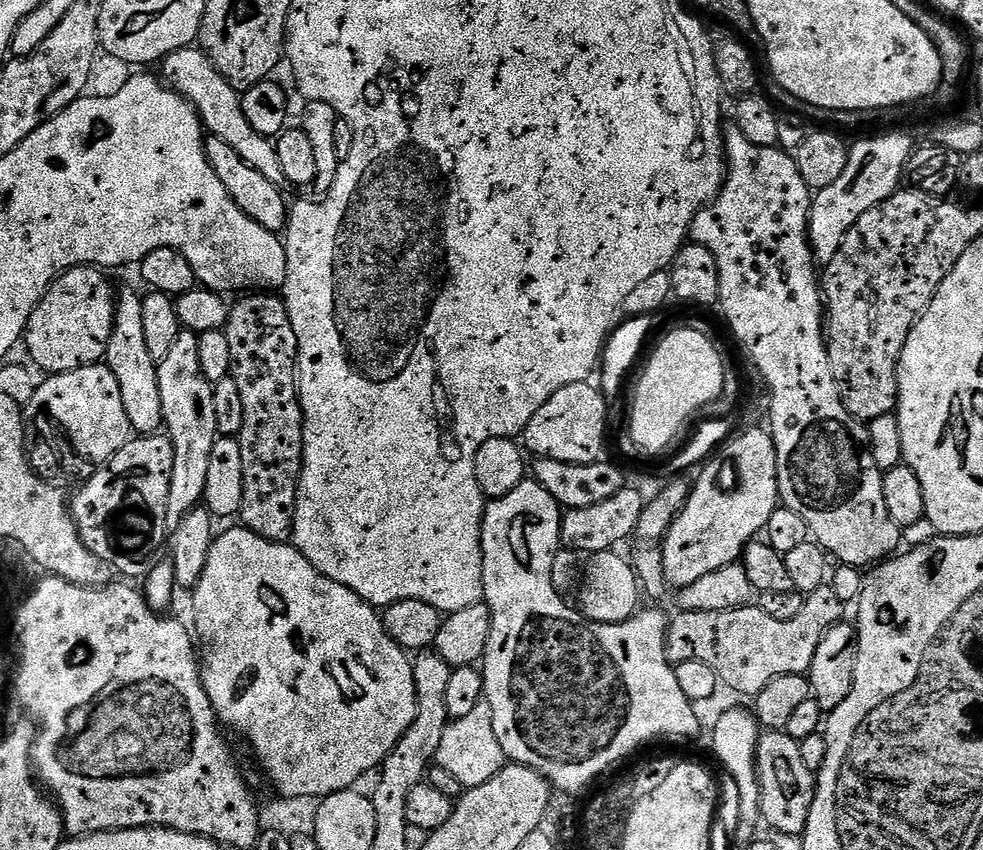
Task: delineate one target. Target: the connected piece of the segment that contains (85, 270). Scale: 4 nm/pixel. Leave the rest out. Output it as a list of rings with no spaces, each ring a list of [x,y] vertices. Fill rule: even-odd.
[[[95,266],[69,268],[49,284],[47,294],[40,300],[40,305],[30,318],[26,333],[26,345],[28,344],[28,352],[33,360],[31,363],[37,369],[45,368],[45,373],[48,374],[69,372],[82,366],[99,364],[105,359],[108,343],[116,326],[118,292],[117,289],[112,289],[111,282],[104,276],[107,275]]]

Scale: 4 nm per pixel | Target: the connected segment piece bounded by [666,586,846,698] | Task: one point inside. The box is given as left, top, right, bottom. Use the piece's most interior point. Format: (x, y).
(746, 648)

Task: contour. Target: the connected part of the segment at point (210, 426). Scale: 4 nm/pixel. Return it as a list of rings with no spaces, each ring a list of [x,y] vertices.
[[[181,330],[178,342],[156,366],[158,392],[162,394],[163,427],[175,449],[174,470],[170,482],[170,498],[164,509],[169,525],[181,524],[188,514],[204,504],[206,478],[210,471],[210,450],[218,439],[218,417],[214,414],[214,384],[202,374],[202,361],[198,354],[199,335]]]

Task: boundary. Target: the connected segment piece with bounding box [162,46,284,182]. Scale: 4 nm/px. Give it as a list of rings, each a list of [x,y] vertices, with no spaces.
[[[196,46],[183,48],[167,56],[162,61],[163,68],[165,72],[163,75],[170,81],[171,87],[179,90],[196,105],[202,117],[202,123],[211,135],[226,142],[226,146],[238,150],[240,157],[250,166],[254,166],[254,170],[258,170],[258,174],[266,174],[266,178],[277,182],[284,180],[282,170],[278,166],[275,143],[269,137],[258,134],[258,130],[254,130],[254,126],[250,126],[242,108],[241,93],[236,85],[231,84],[216,69],[207,52]]]

